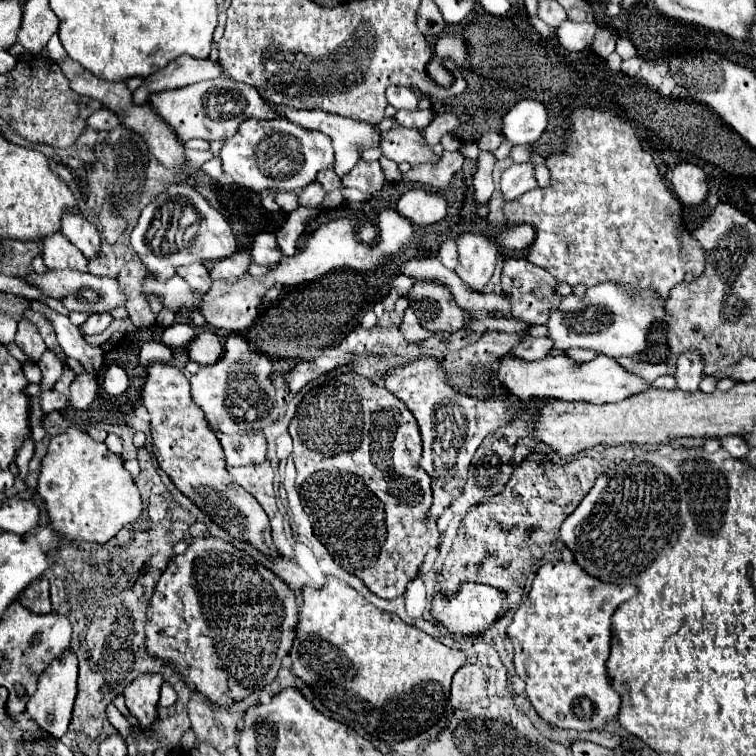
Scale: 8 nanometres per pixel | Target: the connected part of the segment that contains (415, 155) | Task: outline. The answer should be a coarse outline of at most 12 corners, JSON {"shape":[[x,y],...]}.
{"shape":[[418,129],[382,131],[380,149],[396,163],[438,161]]}

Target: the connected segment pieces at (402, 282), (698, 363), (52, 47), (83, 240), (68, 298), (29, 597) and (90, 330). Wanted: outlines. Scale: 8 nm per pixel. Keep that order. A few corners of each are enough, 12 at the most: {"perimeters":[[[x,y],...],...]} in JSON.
{"perimeters":[[[406,275],[392,279],[390,287],[398,289],[402,295],[414,285],[416,279]],[[678,357],[676,389],[692,393],[702,379],[702,357]],[[58,33],[48,41],[48,55],[54,61],[66,57]],[[66,213],[62,233],[86,259],[100,253],[100,233],[82,213]],[[82,271],[24,277],[68,311],[124,305],[116,279]],[[44,575],[18,599],[30,611],[52,611],[48,579]],[[90,315],[82,325],[86,335],[98,335],[112,323],[112,315]]]}

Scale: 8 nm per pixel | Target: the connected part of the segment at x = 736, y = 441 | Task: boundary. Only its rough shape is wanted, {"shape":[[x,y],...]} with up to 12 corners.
{"shape":[[740,437],[720,439],[722,449],[740,459],[748,455],[748,447]]}

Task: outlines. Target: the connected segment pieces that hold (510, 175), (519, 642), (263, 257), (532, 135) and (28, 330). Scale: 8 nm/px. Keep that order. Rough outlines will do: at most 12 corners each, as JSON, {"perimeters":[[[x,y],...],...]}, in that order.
{"perimeters":[[[530,163],[502,173],[504,201],[514,201],[536,185]],[[544,563],[508,627],[550,725],[602,729],[610,617],[632,585]],[[258,233],[252,241],[254,261],[276,261],[280,249],[274,233]],[[524,99],[502,119],[502,137],[534,143],[546,129],[548,111]],[[18,321],[16,343],[26,355],[40,361],[46,345],[36,325]]]}

